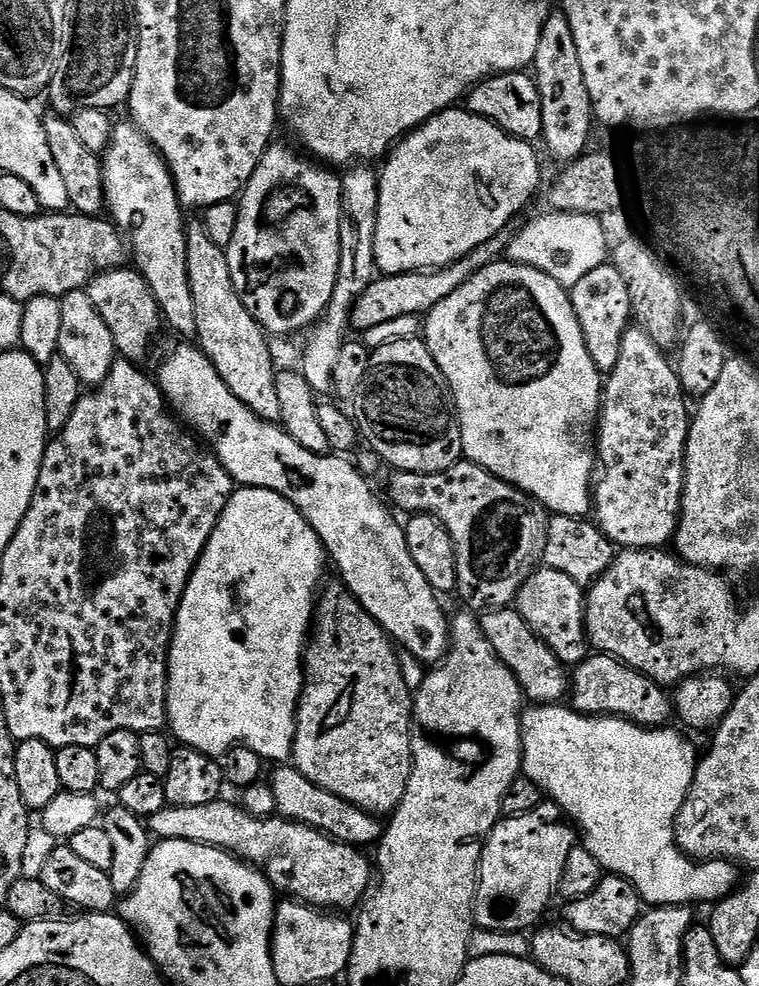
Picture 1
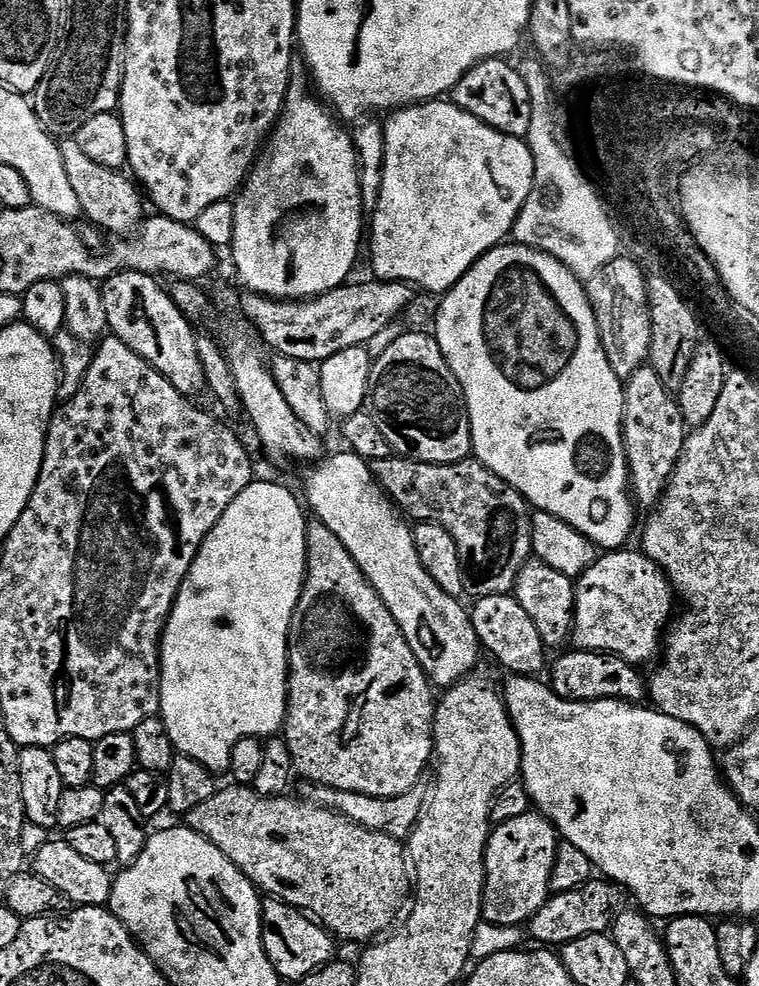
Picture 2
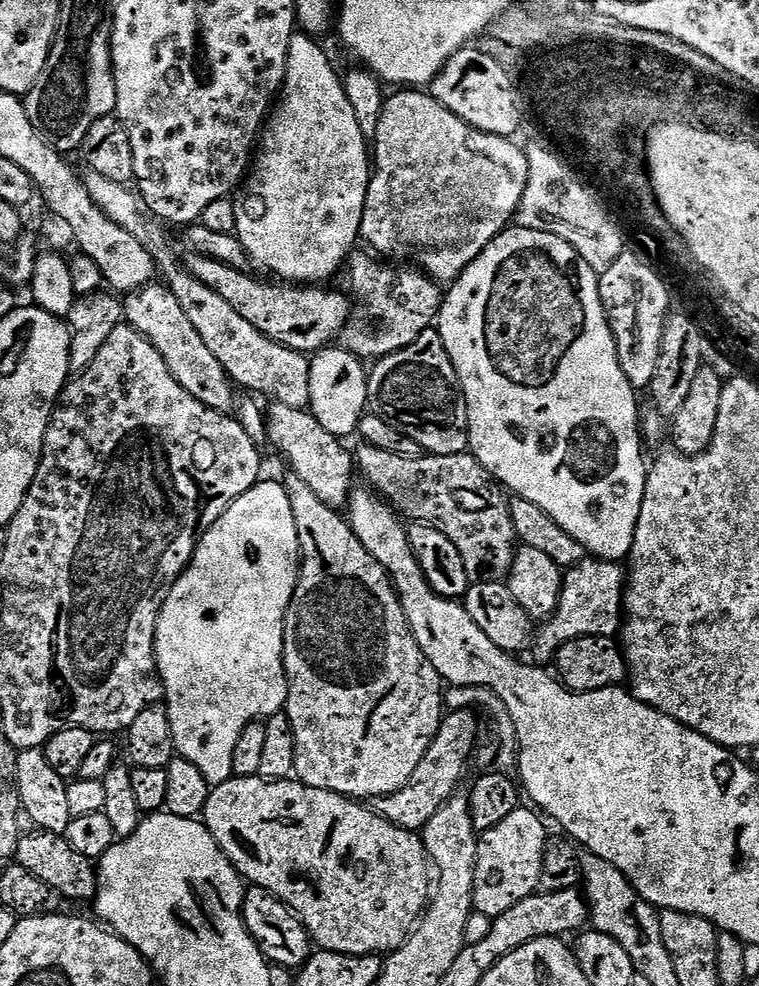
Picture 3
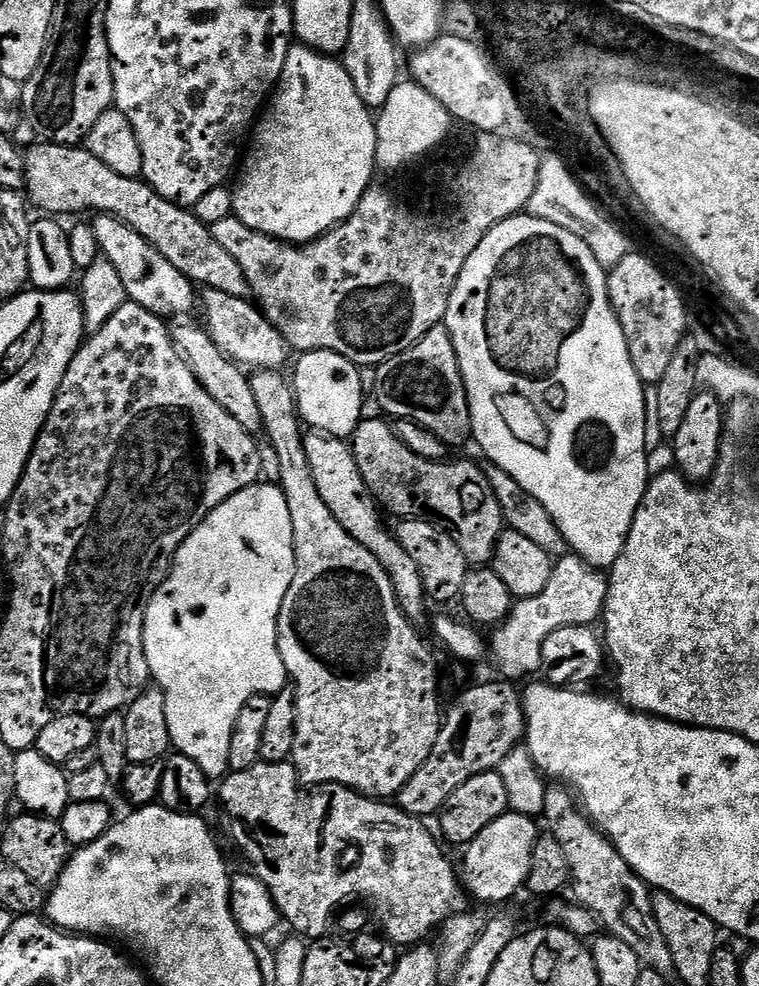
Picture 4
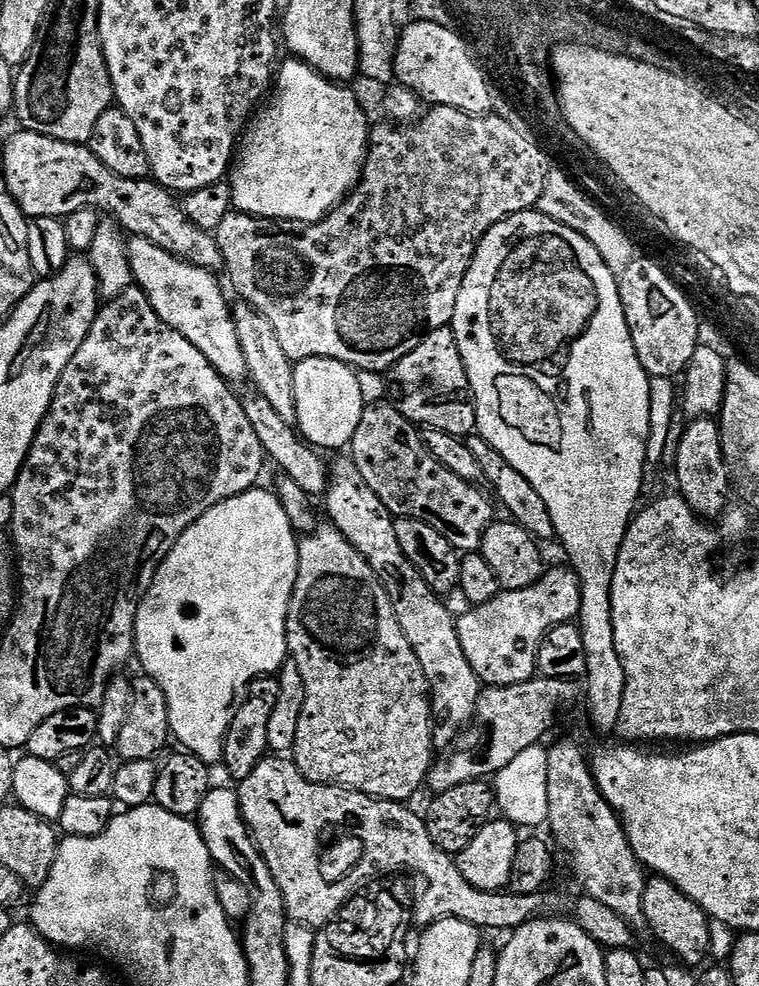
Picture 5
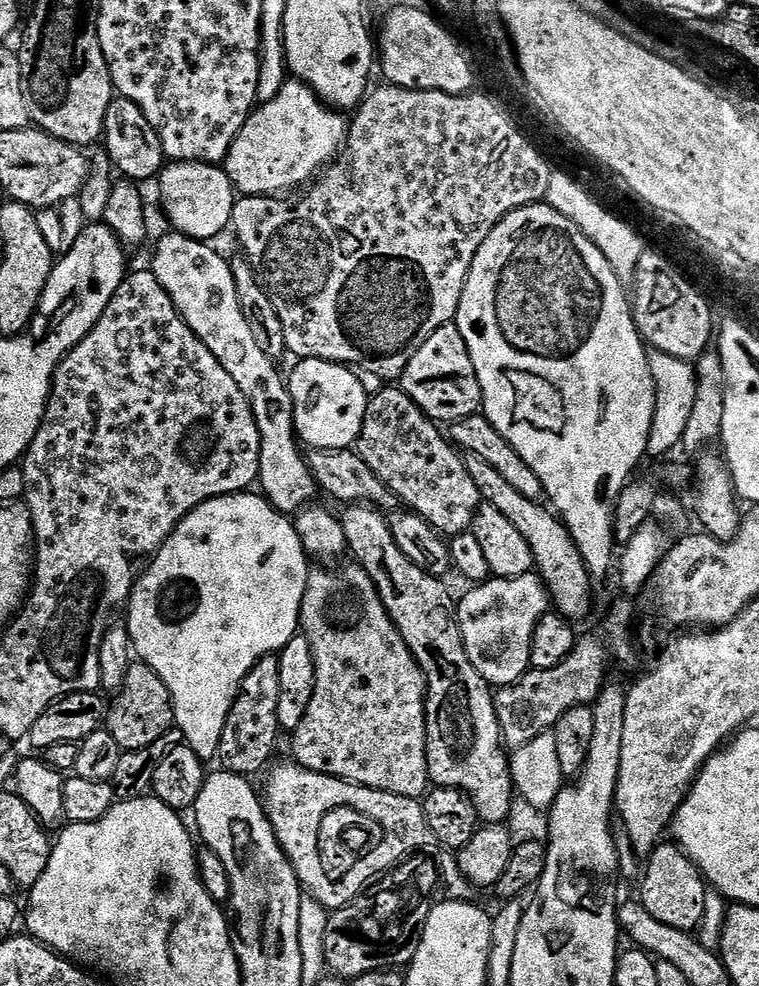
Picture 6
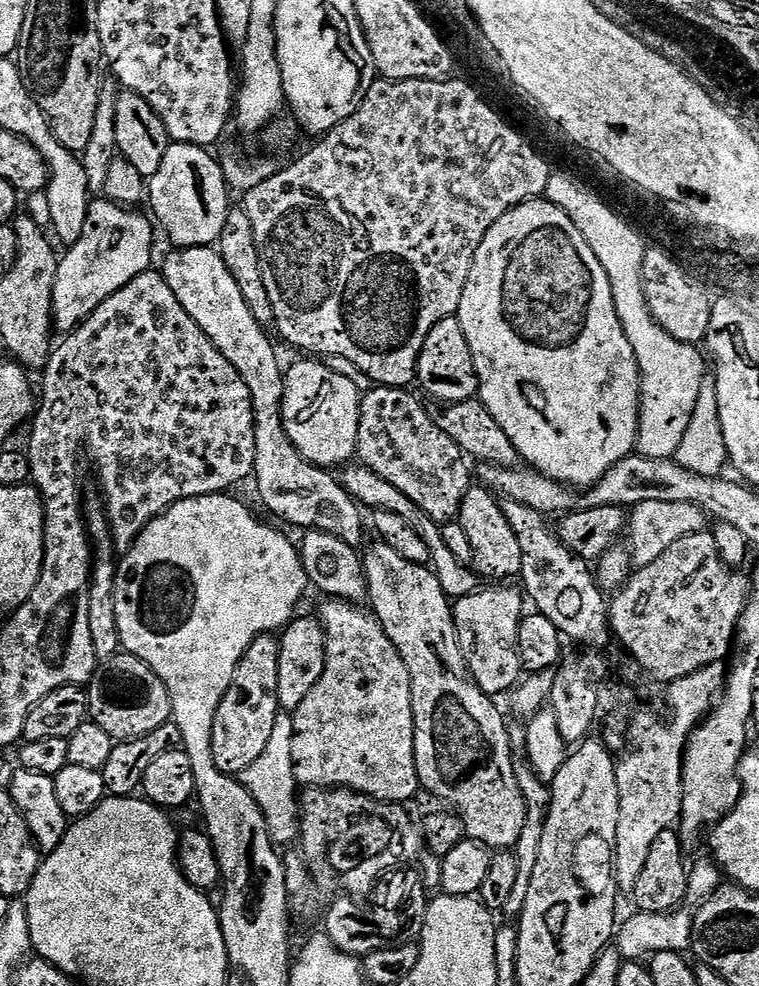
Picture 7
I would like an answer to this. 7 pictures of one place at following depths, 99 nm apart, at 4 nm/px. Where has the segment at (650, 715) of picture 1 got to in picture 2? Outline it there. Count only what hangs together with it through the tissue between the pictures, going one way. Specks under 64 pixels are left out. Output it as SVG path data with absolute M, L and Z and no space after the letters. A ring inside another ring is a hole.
M571 650L564 652L556 661L551 661L552 680L550 686L562 698L567 700L626 700L629 702L640 702L646 696L646 680L640 677L639 667L627 664L621 656L612 656L608 652L590 652L587 650Z

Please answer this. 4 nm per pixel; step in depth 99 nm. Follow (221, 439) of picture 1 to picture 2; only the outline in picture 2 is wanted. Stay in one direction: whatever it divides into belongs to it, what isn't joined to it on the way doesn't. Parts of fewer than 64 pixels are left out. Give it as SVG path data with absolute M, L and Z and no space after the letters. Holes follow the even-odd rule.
M351 450L325 455L308 472L304 480L304 496L311 515L330 531L338 534L342 546L354 558L362 574L386 602L398 630L410 642L414 658L433 685L447 690L465 679L482 657L480 639L474 634L472 617L457 597L446 594L422 566L412 537L413 525L392 502L392 497L376 481L369 461Z

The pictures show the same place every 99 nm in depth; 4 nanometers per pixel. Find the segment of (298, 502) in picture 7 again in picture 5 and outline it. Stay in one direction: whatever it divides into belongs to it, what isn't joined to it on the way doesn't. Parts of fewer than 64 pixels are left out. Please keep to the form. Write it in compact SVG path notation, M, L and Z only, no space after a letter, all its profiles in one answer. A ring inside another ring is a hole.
M132 236L128 240L128 257L132 266L132 278L137 288L143 288L152 298L157 312L168 325L178 329L204 357L216 367L218 375L229 382L249 379L248 362L238 338L233 305L228 305L224 288L215 271L200 268L188 260L182 260L173 252L142 238Z

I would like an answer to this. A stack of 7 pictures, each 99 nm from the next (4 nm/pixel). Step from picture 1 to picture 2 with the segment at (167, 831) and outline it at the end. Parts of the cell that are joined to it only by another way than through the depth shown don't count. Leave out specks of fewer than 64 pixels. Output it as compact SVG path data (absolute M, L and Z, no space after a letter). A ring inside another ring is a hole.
M251 786L231 787L221 787L210 798L206 798L206 802L202 802L202 806L194 806L194 810L188 812L186 824L187 827L194 829L198 834L202 834L214 846L218 846L218 850L222 850L222 854L226 854L226 858L230 862L234 862L234 866L238 866L240 873L246 879L252 881L261 893L267 894L269 897L277 900L285 900L291 908L299 908L301 912L317 921L320 927L325 928L327 932L331 932L333 937L340 942L349 940L352 944L364 946L369 942L375 941L377 937L387 933L393 927L392 919L395 918L396 911L399 910L400 903L404 900L404 883L407 880L409 883L410 880L410 868L406 863L406 848L401 841L395 840L395 838L387 836L386 834L378 834L374 830L366 830L362 826L350 822L345 816L339 816L339 814L332 812L328 808L319 808L317 804L309 804L303 798L297 798L295 800L292 794L285 794L283 796L260 796L256 792L256 789Z

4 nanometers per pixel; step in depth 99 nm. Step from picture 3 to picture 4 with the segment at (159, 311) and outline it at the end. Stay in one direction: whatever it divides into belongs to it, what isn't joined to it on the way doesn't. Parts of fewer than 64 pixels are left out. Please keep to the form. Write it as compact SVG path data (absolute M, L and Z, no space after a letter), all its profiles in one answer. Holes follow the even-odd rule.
M188 322L173 323L170 328L176 349L183 354L188 365L192 367L192 371L204 385L204 389L213 396L218 404L231 416L238 418L238 422L246 431L253 434L259 433L262 428L262 419L249 373L226 354L222 354L222 350L218 350L218 346L214 346L207 331L199 323L196 323L197 325L184 323Z

